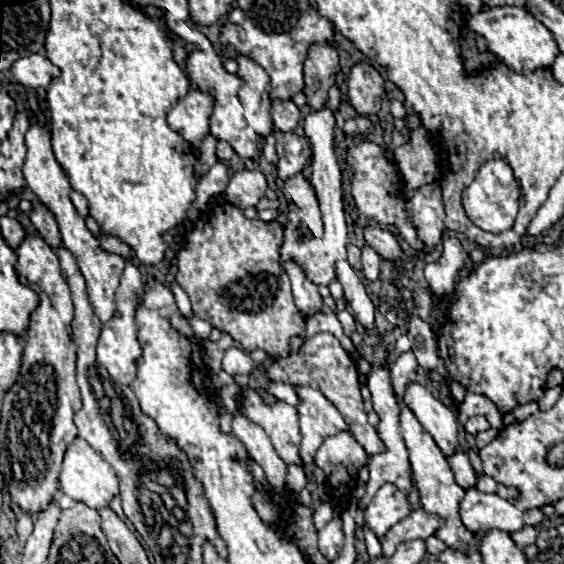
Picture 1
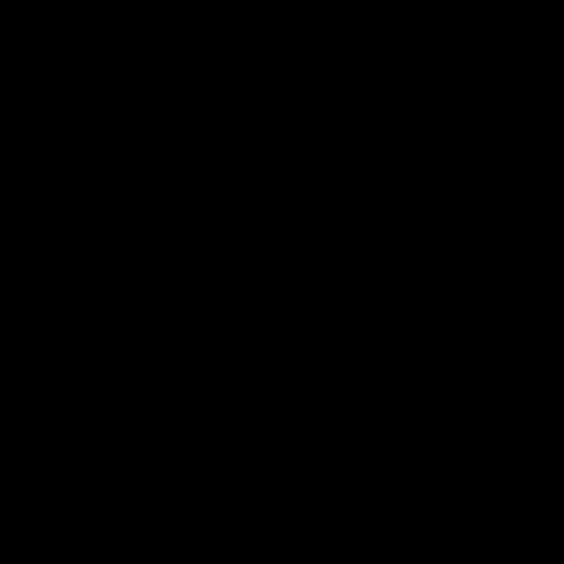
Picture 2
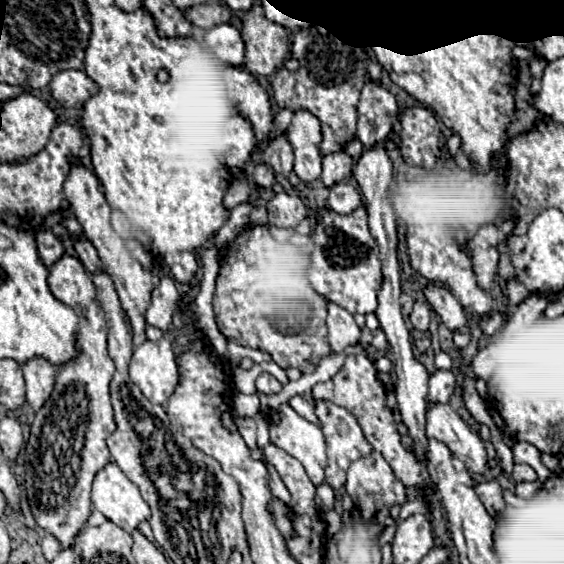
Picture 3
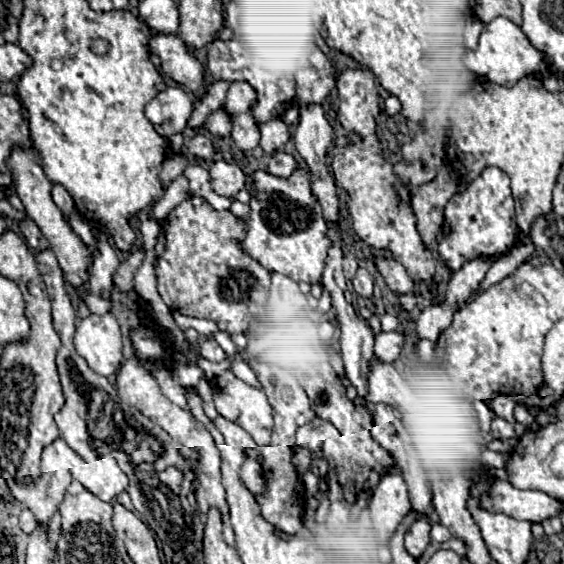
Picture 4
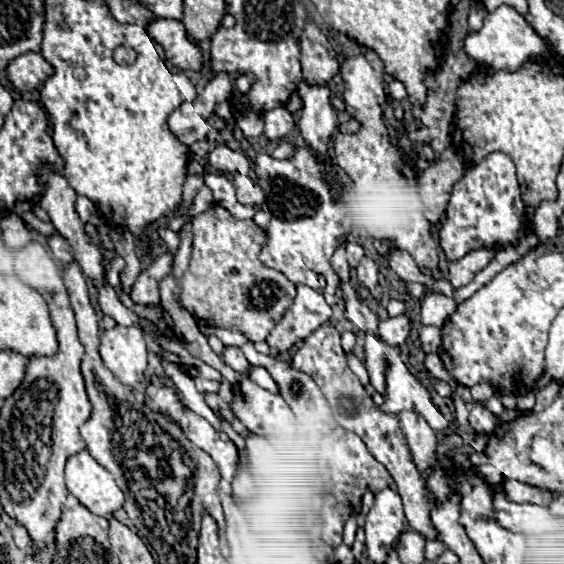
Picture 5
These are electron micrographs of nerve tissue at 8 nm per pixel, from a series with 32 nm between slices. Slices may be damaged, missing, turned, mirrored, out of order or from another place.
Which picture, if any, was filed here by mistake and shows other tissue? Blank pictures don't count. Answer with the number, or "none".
none

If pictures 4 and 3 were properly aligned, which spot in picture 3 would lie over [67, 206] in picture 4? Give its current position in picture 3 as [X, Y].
[126, 233]

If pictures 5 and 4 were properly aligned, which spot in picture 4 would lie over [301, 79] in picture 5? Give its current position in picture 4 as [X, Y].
[297, 92]

